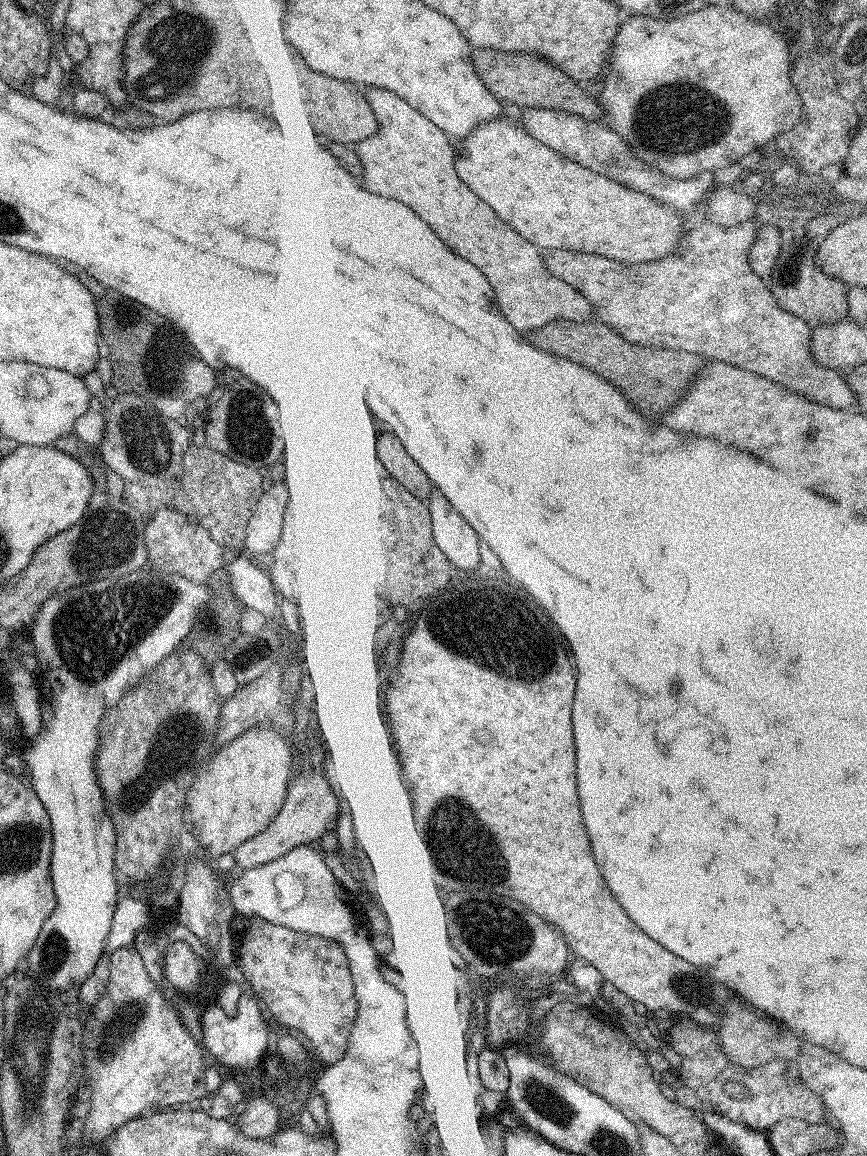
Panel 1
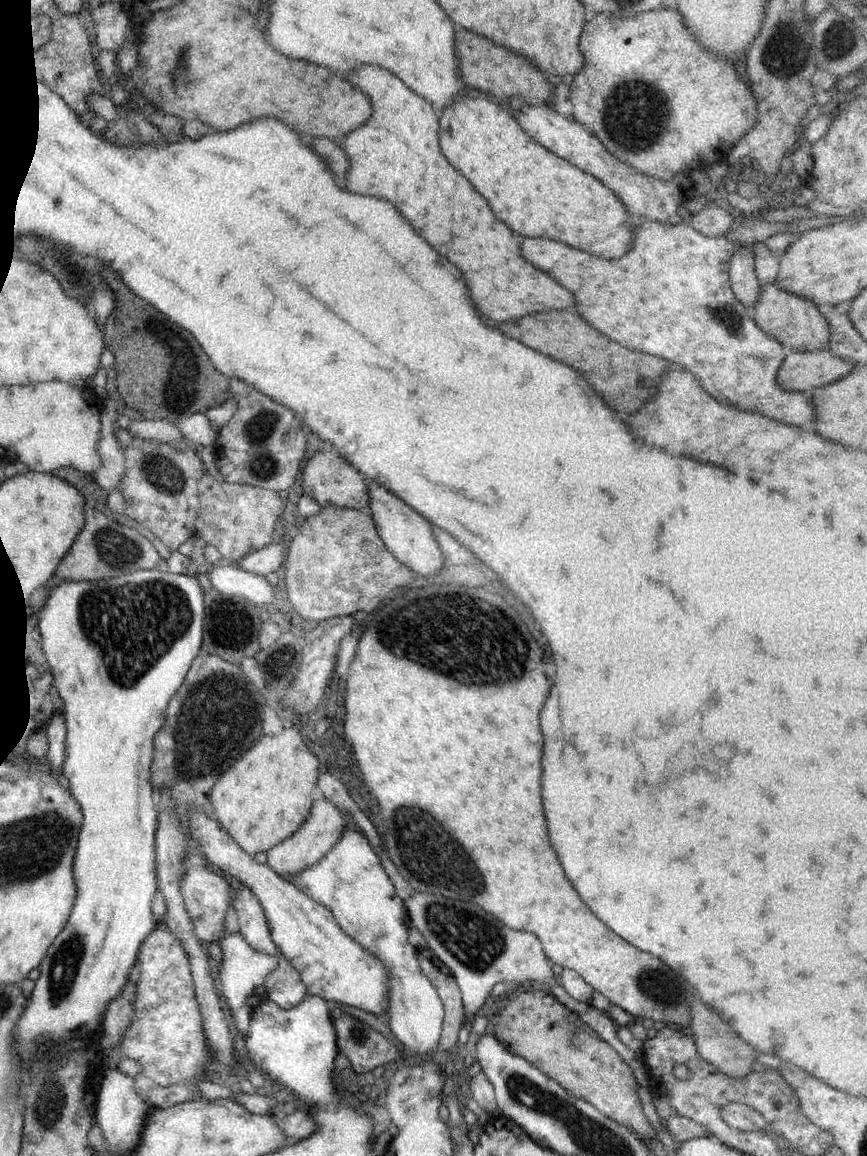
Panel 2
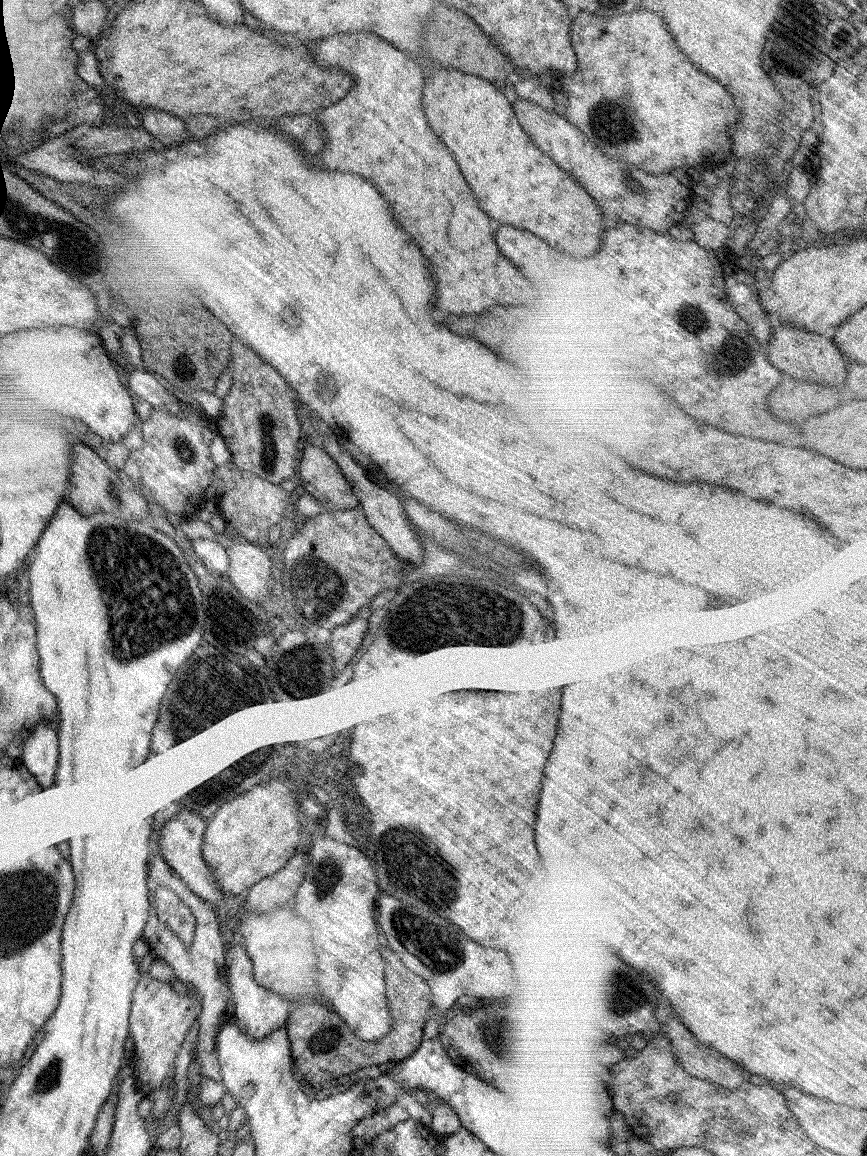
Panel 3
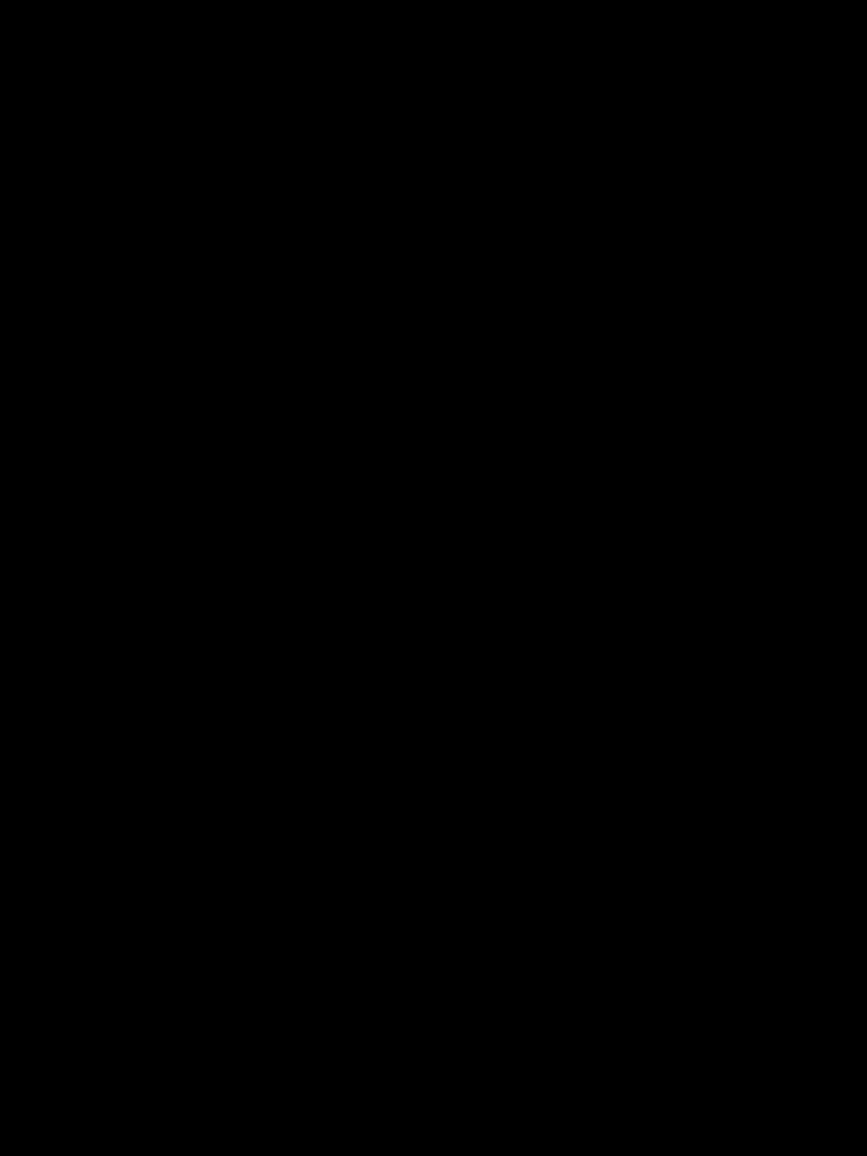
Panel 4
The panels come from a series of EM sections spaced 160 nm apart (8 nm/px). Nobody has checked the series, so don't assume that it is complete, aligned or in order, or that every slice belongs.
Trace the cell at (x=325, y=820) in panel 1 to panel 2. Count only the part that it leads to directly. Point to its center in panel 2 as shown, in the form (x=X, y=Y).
(x=326, y=824)

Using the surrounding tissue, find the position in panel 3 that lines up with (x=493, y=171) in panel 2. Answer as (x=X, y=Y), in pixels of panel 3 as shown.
(x=483, y=153)

